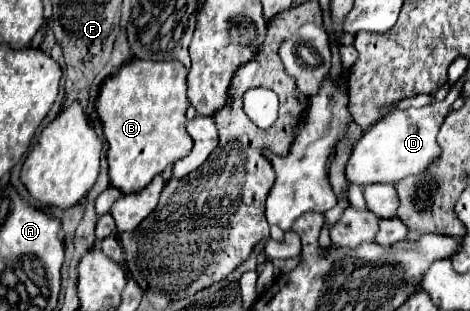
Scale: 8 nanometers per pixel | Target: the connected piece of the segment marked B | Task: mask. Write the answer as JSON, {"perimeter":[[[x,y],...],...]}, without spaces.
{"perimeter":[[[130,60],[116,74],[106,78],[96,100],[104,136],[108,140],[110,182],[124,194],[140,192],[156,174],[192,150],[192,138],[186,132],[188,84],[186,68],[178,60]]]}

